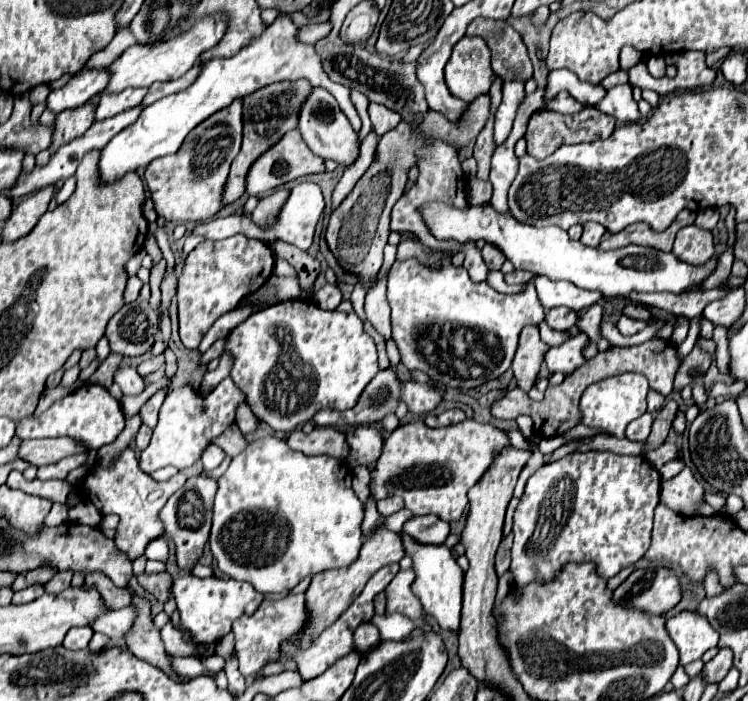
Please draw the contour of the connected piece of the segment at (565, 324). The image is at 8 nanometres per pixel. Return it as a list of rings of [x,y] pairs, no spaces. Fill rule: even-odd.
[[[554,307],[546,313],[546,323],[548,327],[552,329],[558,329],[558,331],[566,331],[566,329],[572,329],[578,321],[578,315],[574,311],[570,311],[568,307]]]

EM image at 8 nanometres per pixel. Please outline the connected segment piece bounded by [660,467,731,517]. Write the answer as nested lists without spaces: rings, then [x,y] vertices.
[[[684,467],[676,477],[662,481],[660,503],[664,503],[666,507],[670,507],[676,513],[702,513],[704,516],[724,513],[728,517],[731,516],[726,506],[716,511],[704,501],[704,489],[694,479],[694,475],[688,467]]]

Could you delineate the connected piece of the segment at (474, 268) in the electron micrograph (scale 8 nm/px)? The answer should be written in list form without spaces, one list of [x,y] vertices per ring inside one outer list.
[[[434,141],[432,145],[428,145],[428,147],[424,147],[424,149],[418,149],[418,155],[420,155],[420,163],[418,163],[418,167],[420,167],[420,177],[418,177],[418,181],[416,181],[416,185],[410,189],[410,191],[406,191],[404,195],[402,195],[402,199],[394,205],[394,209],[392,209],[392,229],[394,231],[400,231],[400,233],[404,233],[404,231],[408,231],[408,233],[414,233],[414,235],[418,235],[420,239],[422,239],[422,243],[424,245],[428,245],[430,249],[442,249],[442,251],[452,251],[452,253],[456,253],[456,251],[462,251],[466,257],[464,257],[464,267],[468,269],[468,273],[470,273],[470,277],[474,279],[474,281],[486,281],[486,273],[488,273],[488,267],[484,265],[484,259],[482,259],[482,251],[478,249],[478,245],[474,243],[474,241],[464,241],[464,243],[456,243],[456,241],[440,241],[440,239],[436,239],[430,231],[428,231],[428,227],[426,227],[426,223],[424,223],[424,219],[422,219],[422,207],[426,205],[426,203],[444,203],[444,205],[450,205],[450,207],[458,207],[458,209],[468,209],[470,207],[470,203],[468,203],[468,193],[466,193],[466,175],[464,175],[464,171],[462,171],[462,167],[460,167],[460,161],[458,161],[458,155],[456,155],[456,151],[454,151],[454,147],[452,145],[448,145],[448,143],[442,143],[442,141]]]

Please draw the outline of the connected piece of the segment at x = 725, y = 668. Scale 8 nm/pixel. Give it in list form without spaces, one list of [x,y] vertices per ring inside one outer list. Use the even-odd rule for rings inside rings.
[[[720,649],[718,655],[714,659],[710,659],[704,665],[704,675],[706,675],[706,683],[714,683],[714,681],[722,681],[724,675],[730,671],[732,667],[732,651]]]

